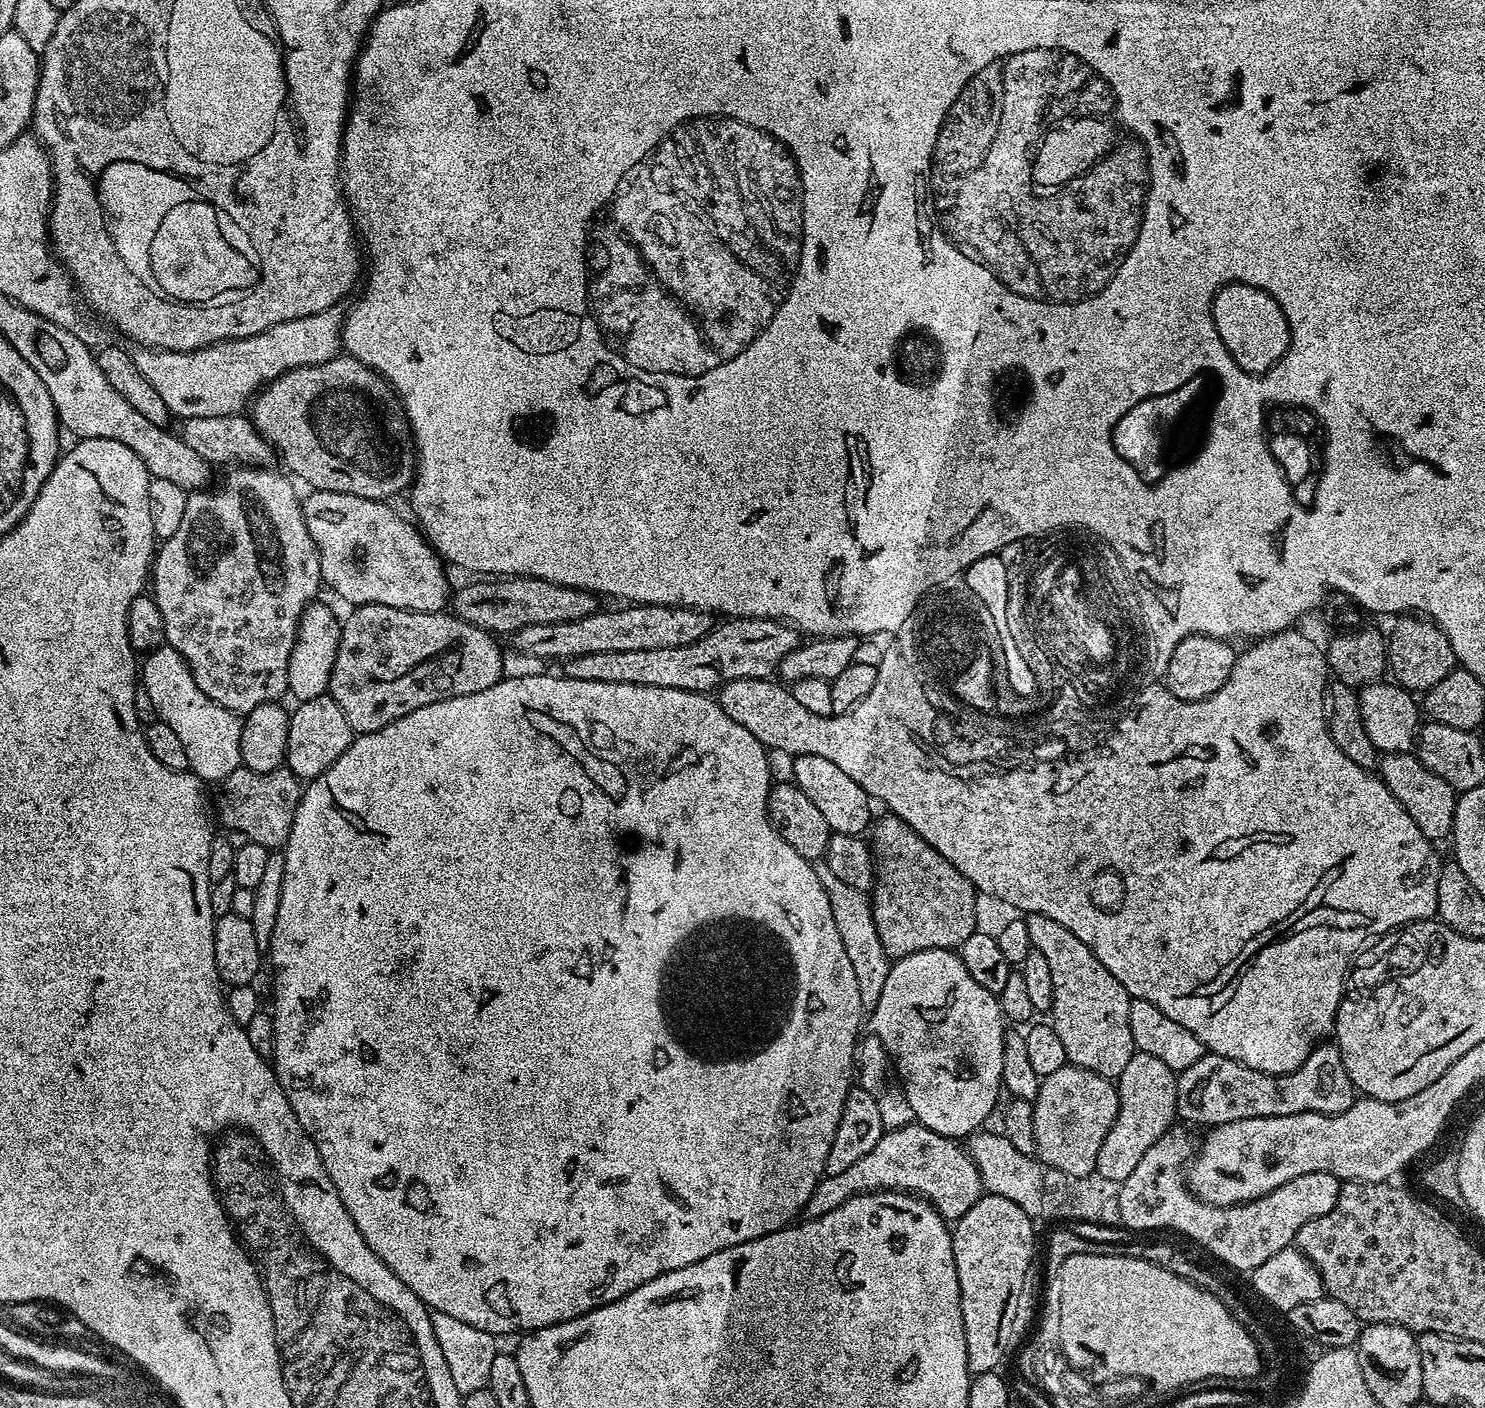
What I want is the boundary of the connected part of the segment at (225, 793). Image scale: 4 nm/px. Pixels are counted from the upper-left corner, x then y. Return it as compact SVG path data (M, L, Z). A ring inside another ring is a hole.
M243 766L236 768L224 780L219 781L220 797L215 797L214 808L218 813L218 820L225 824L227 831L238 831L246 834L251 843L266 846L269 850L283 849L290 838L290 826L294 826L294 814L298 810L298 802L302 791L302 781L286 766L281 766L269 772L255 772Z

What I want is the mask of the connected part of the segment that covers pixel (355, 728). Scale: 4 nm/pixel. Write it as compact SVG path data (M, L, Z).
M362 604L351 609L348 621L340 630L340 645L334 658L328 692L338 702L342 715L353 733L363 734L382 730L406 714L414 714L422 706L442 702L446 698L458 698L466 694L478 694L478 690L490 690L502 679L504 652L496 645L493 633L470 626L465 620L443 612L411 612L405 608Z

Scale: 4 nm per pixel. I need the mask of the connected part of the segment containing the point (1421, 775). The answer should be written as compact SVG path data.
M1385 752L1378 760L1378 775L1384 785L1394 794L1394 798L1414 818L1414 826L1422 830L1422 834L1430 841L1447 841L1454 826L1454 810L1456 809L1455 788L1446 782L1446 778L1438 778L1434 770L1426 770L1422 762L1412 752Z

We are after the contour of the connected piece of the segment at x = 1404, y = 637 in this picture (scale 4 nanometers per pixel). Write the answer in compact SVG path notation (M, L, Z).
M1404 614L1396 622L1392 633L1386 636L1391 679L1413 694L1428 692L1458 667L1454 650L1444 631L1432 620L1419 614Z

